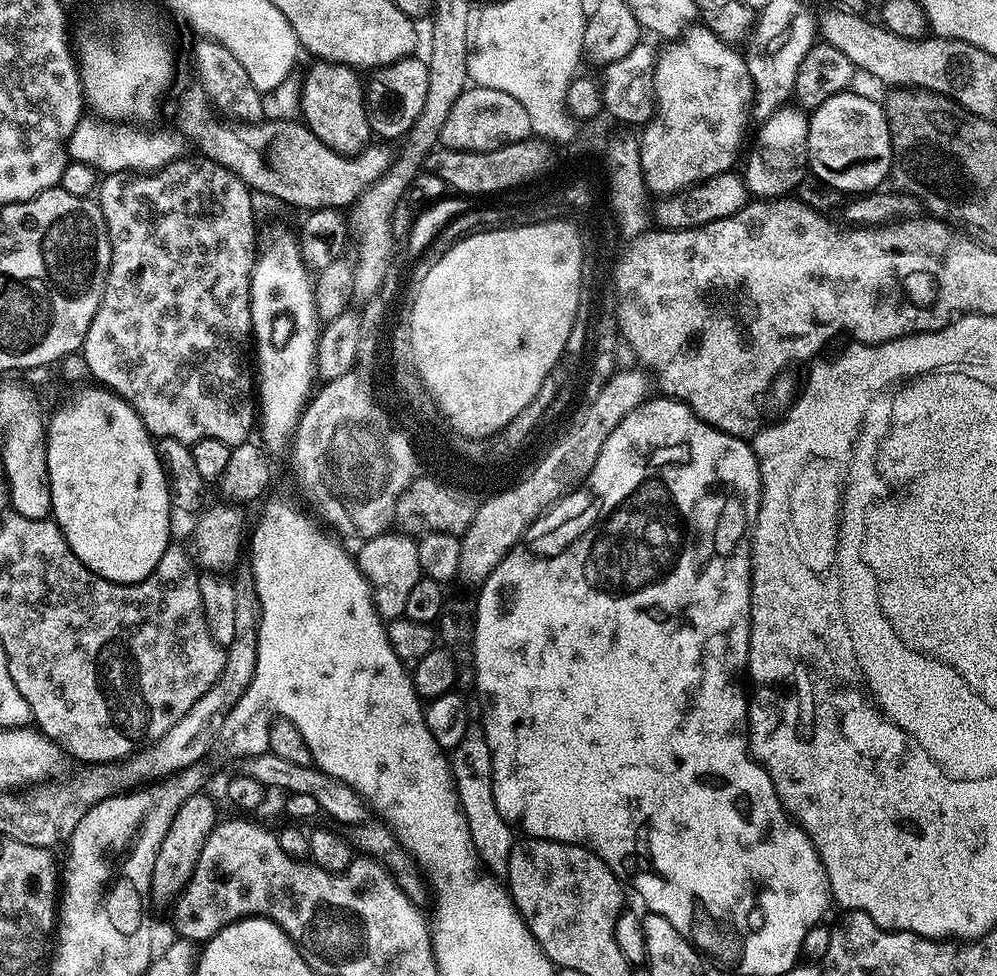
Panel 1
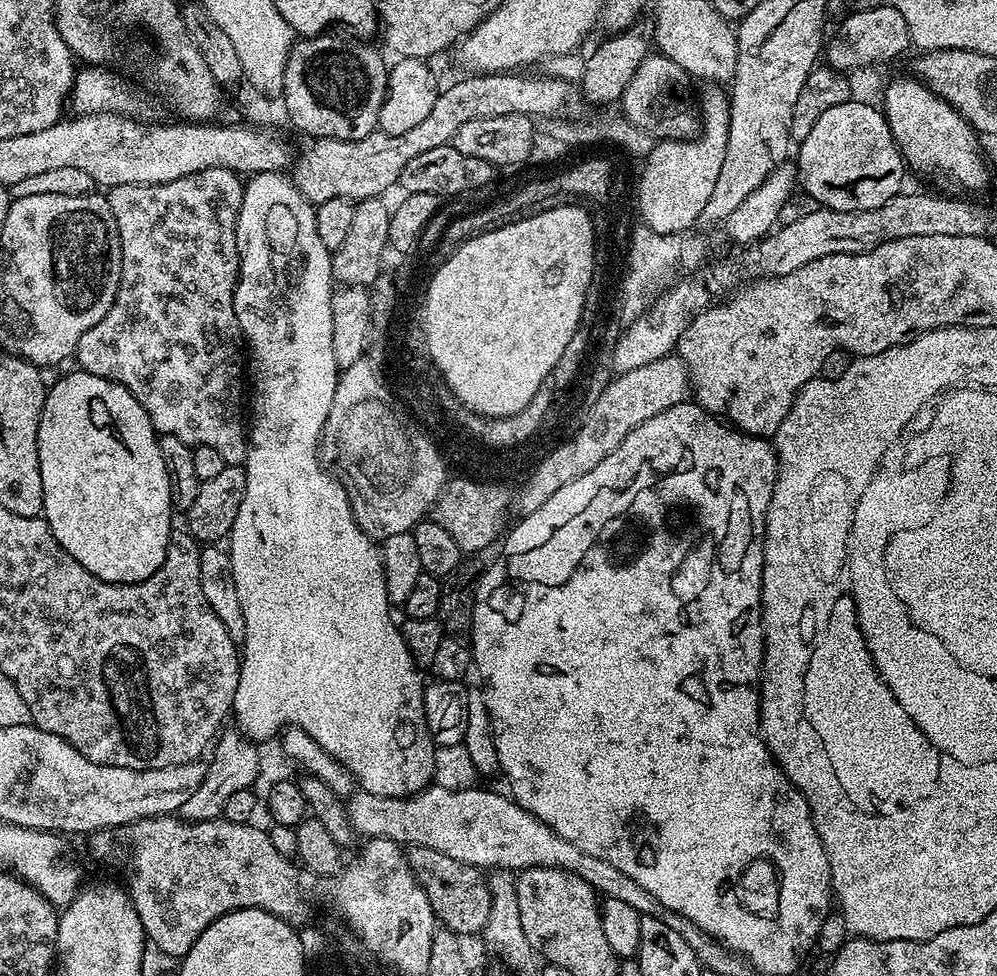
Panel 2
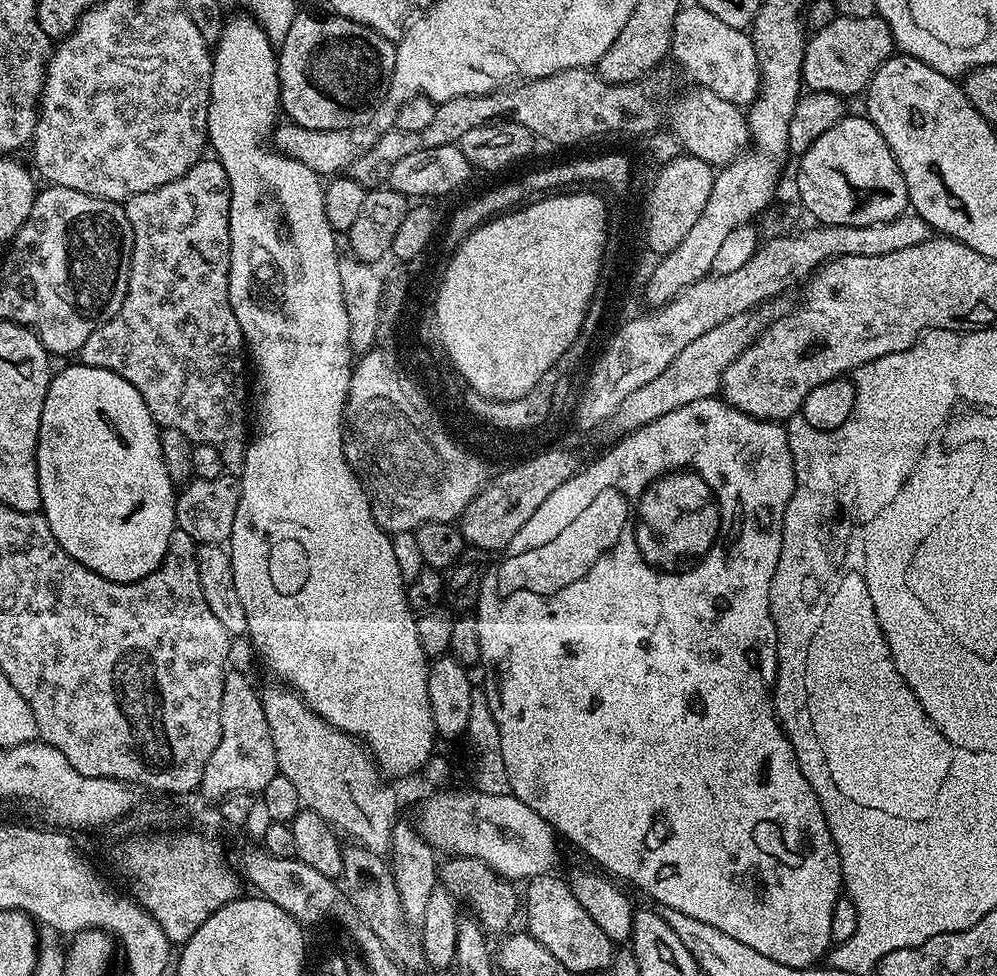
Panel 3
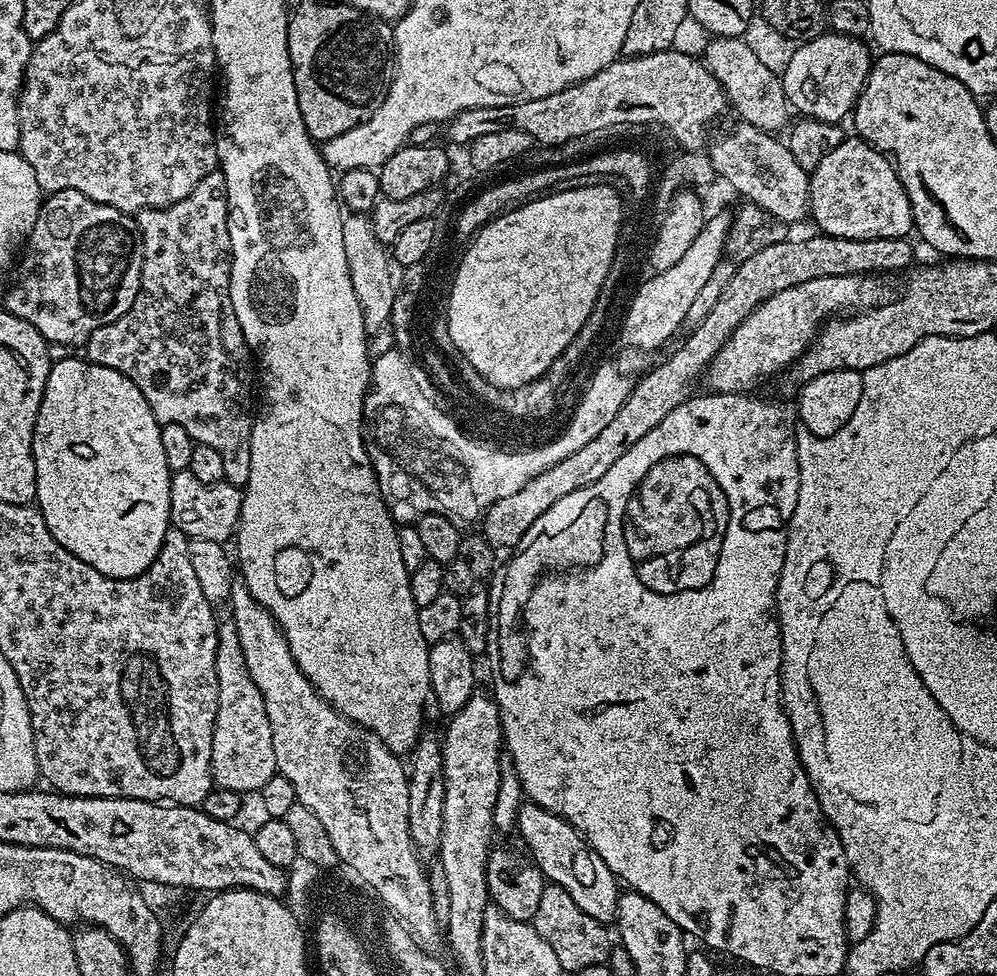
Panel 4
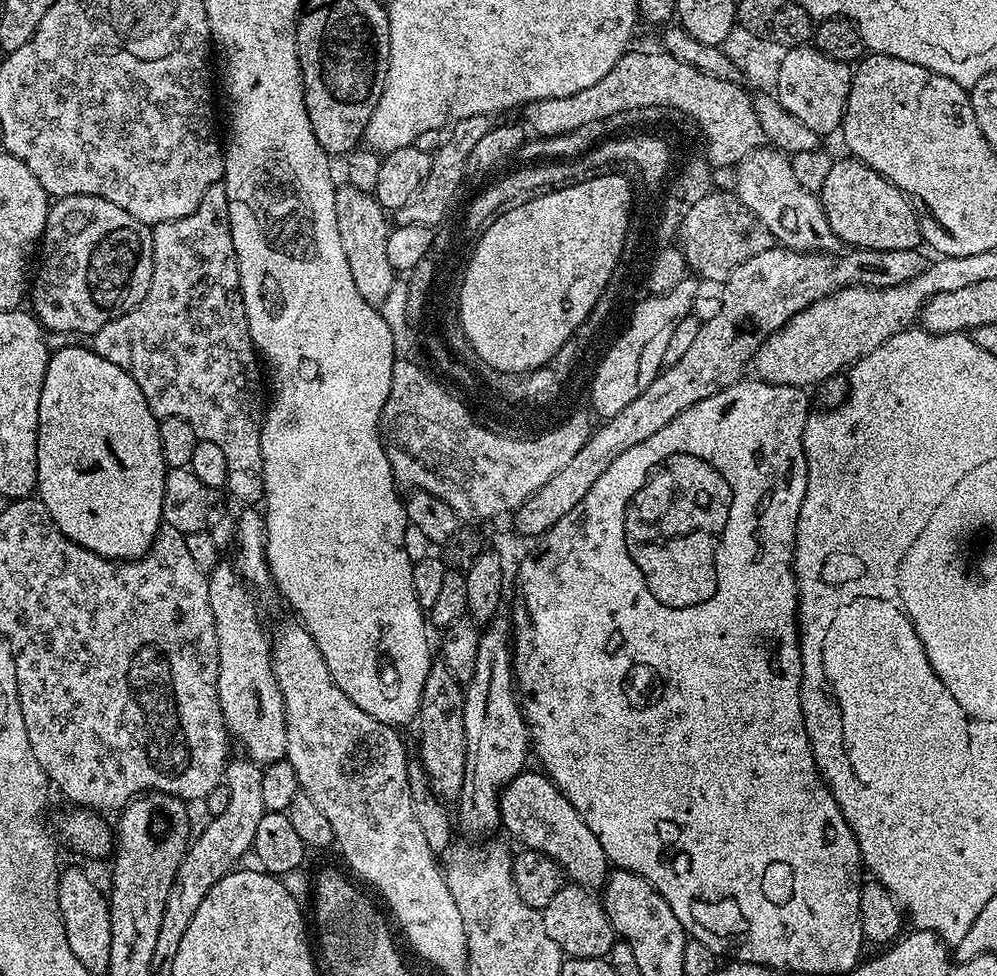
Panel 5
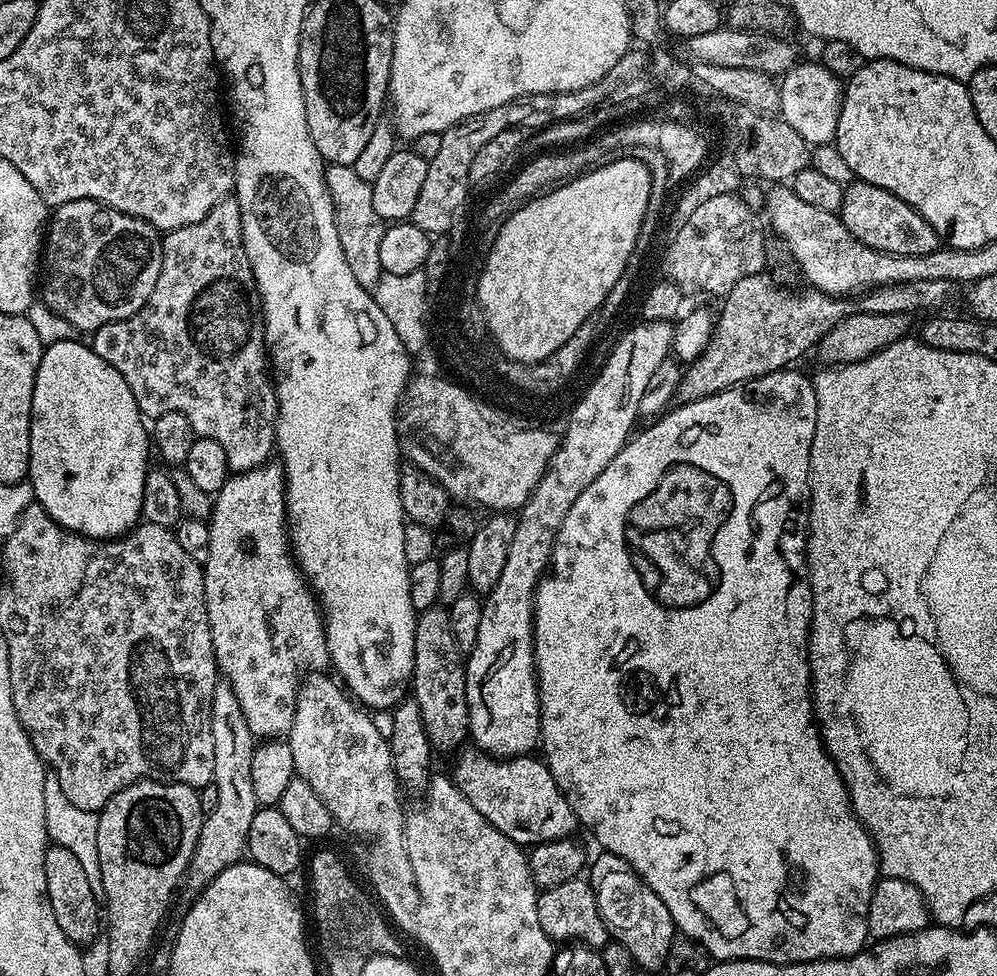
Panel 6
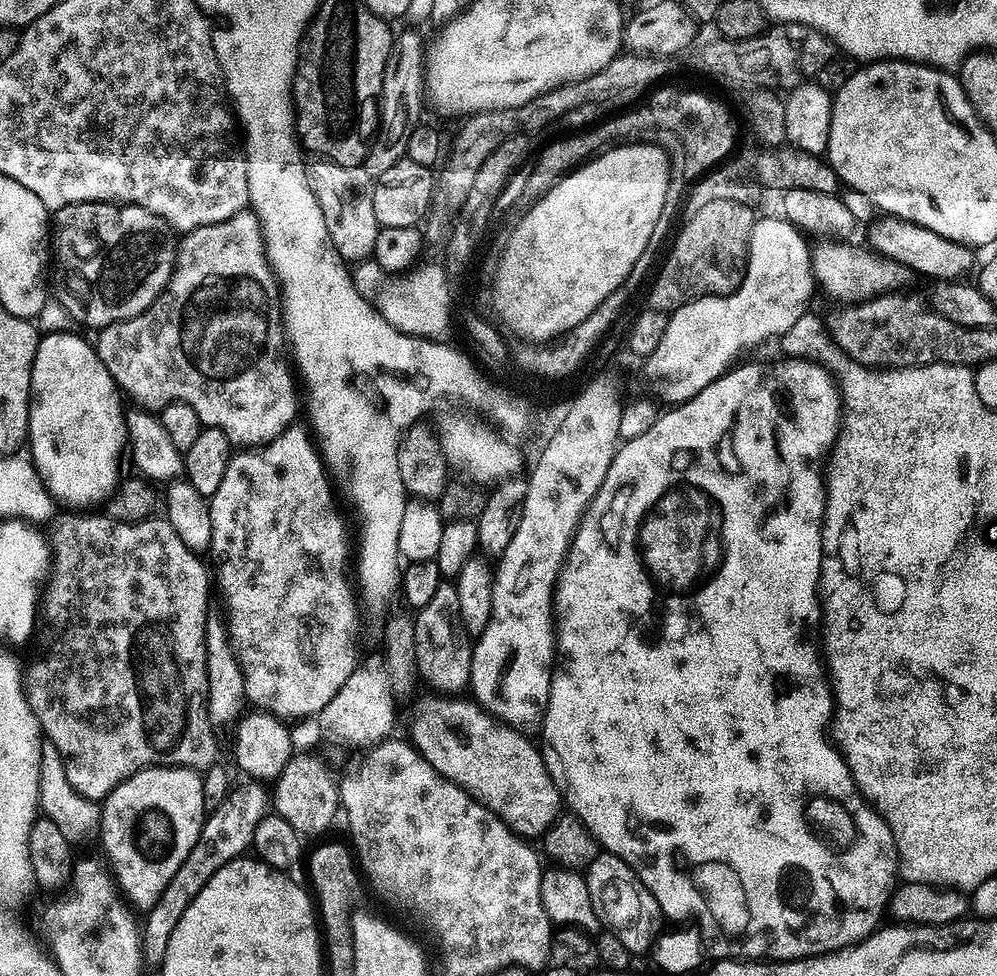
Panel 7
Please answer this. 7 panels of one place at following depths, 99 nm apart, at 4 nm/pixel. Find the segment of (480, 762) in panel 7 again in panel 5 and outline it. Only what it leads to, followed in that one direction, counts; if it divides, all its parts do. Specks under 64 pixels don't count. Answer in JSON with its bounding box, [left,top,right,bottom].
[500,771,610,890]

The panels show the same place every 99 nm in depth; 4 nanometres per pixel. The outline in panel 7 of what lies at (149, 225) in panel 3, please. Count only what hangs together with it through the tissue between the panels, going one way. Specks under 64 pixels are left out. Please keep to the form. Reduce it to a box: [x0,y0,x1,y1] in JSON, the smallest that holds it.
[94,210,298,450]

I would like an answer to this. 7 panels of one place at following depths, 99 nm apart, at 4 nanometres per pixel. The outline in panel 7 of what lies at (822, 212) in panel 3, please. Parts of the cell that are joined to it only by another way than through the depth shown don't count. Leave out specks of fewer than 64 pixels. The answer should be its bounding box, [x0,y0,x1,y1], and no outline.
[866,214,973,278]

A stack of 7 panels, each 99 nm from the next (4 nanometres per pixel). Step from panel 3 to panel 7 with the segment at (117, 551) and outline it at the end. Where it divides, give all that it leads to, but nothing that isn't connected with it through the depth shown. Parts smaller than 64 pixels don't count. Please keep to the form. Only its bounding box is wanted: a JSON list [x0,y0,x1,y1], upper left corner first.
[26,332,128,510]

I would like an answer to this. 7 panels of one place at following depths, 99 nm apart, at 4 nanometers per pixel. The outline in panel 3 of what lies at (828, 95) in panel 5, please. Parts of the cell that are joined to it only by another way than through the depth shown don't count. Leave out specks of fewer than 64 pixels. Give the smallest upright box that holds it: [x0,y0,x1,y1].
[802,15,894,98]

